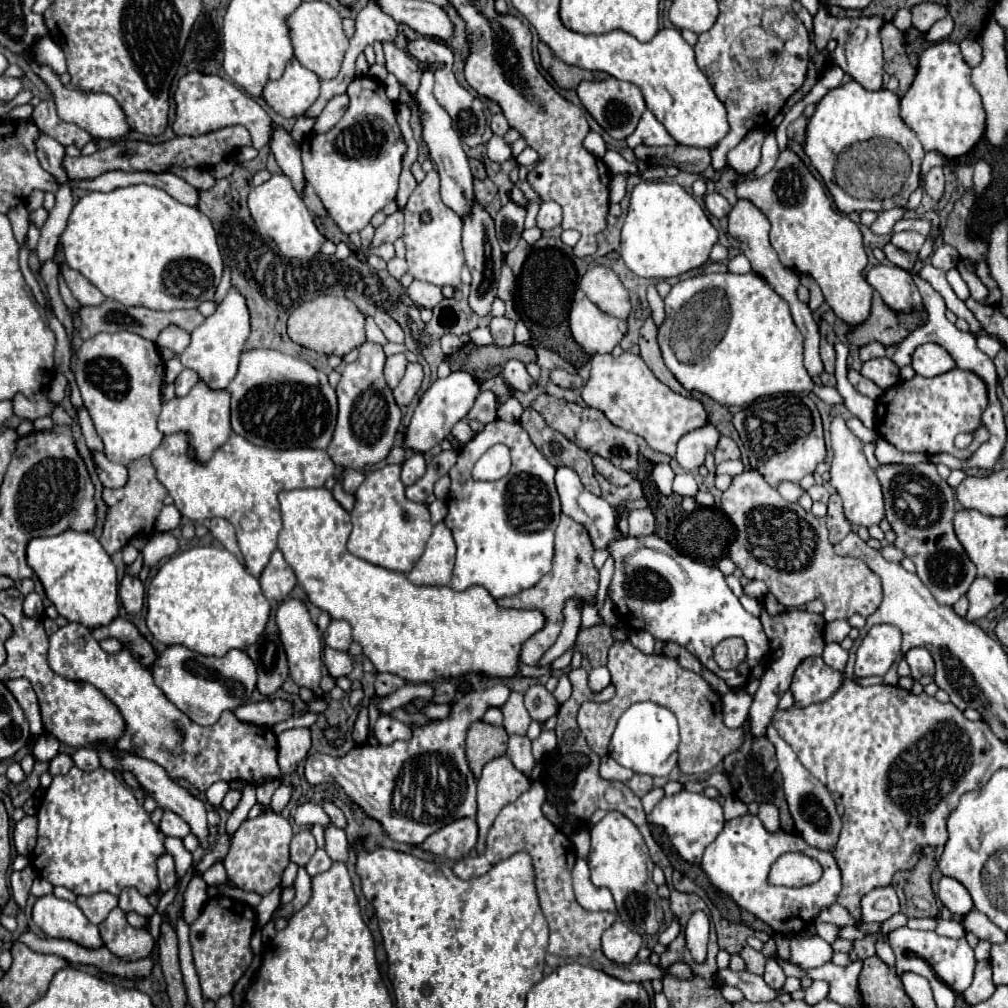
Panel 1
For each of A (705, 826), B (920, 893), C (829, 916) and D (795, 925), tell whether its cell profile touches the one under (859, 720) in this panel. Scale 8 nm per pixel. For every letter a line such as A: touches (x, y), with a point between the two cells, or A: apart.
A: apart
B: touches (911, 868)
C: touches (848, 910)
D: touches (840, 874)

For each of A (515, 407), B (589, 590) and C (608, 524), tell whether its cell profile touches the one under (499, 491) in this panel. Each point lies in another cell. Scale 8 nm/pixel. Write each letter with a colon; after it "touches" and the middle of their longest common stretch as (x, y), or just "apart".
A: touches (507, 420)
B: touches (547, 572)
C: touches (557, 491)

